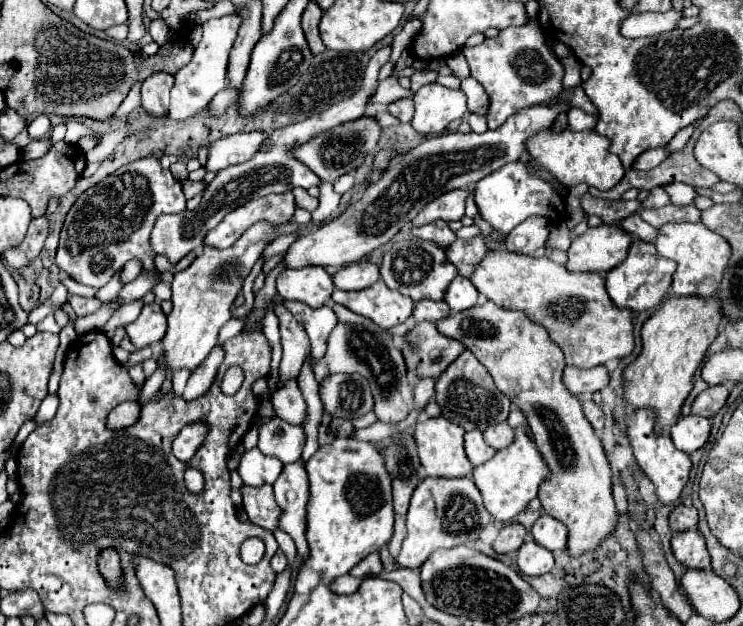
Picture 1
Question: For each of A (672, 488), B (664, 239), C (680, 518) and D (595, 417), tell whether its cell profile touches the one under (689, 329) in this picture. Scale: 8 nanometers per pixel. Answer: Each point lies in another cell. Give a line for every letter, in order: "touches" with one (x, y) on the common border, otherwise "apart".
A: touches (654, 414)
B: touches (693, 294)
C: apart
D: apart

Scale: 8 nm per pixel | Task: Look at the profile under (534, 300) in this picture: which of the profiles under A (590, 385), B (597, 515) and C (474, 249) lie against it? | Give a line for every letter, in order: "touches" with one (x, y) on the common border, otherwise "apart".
A: touches (584, 367)
B: touches (536, 324)
C: touches (478, 263)

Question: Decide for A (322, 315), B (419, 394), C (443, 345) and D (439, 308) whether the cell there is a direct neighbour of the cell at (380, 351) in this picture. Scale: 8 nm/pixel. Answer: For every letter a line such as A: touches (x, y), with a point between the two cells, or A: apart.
A: touches (330, 332)
B: touches (412, 395)
C: touches (405, 364)
D: apart

